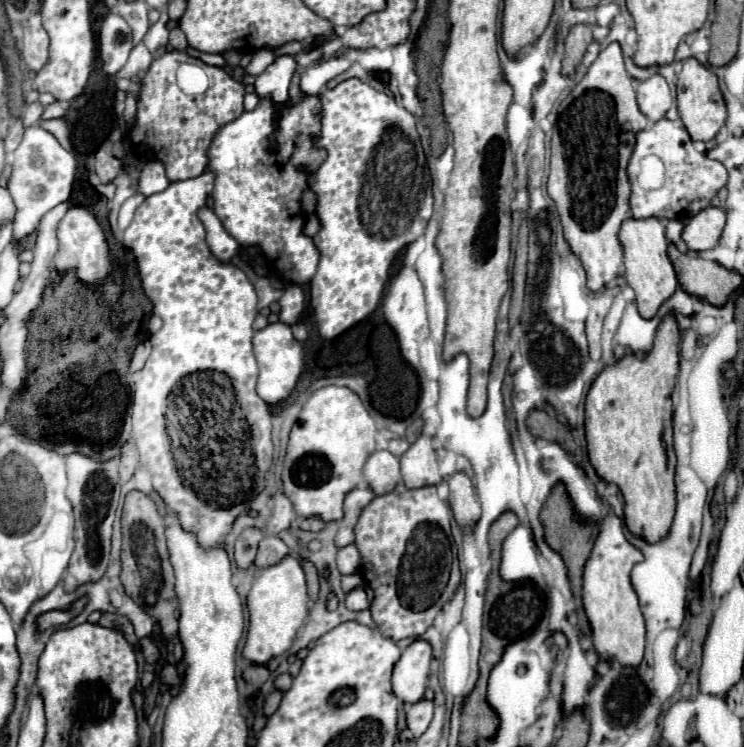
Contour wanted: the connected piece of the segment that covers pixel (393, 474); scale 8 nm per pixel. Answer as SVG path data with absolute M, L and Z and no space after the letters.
M387 450L373 452L363 468L363 482L375 496L389 494L401 482L399 458Z

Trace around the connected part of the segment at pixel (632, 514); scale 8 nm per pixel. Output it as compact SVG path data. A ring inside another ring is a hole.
M669 312L653 340L653 348L645 354L625 354L615 364L605 366L603 372L593 380L585 398L585 434L589 460L597 474L605 482L619 486L625 498L625 524L631 534L641 536L647 542L659 542L667 536L673 514L675 514L675 452L671 438L671 392L675 390L675 380L679 372L679 326L675 314Z

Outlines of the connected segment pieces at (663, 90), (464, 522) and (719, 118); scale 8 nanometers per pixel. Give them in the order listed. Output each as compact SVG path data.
M653 74L647 80L637 80L637 104L649 120L655 122L665 118L671 102L673 96L669 84L661 74Z
M459 472L449 478L449 504L459 528L473 528L481 518L481 506L475 498L471 480Z
M695 58L685 60L683 70L677 76L677 108L693 140L703 140L703 142L713 140L719 128L727 120L727 110L725 110L725 102L717 84L717 76L711 70L707 70L703 64L699 64Z

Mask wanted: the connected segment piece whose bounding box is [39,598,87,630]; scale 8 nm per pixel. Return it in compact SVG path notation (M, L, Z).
M81 598L81 600L77 600L69 610L63 610L63 612L47 612L47 614L43 614L43 616L39 618L39 628L45 630L45 628L57 626L57 624L69 622L75 614L81 612L81 608L85 606L85 602L87 602L87 598Z

